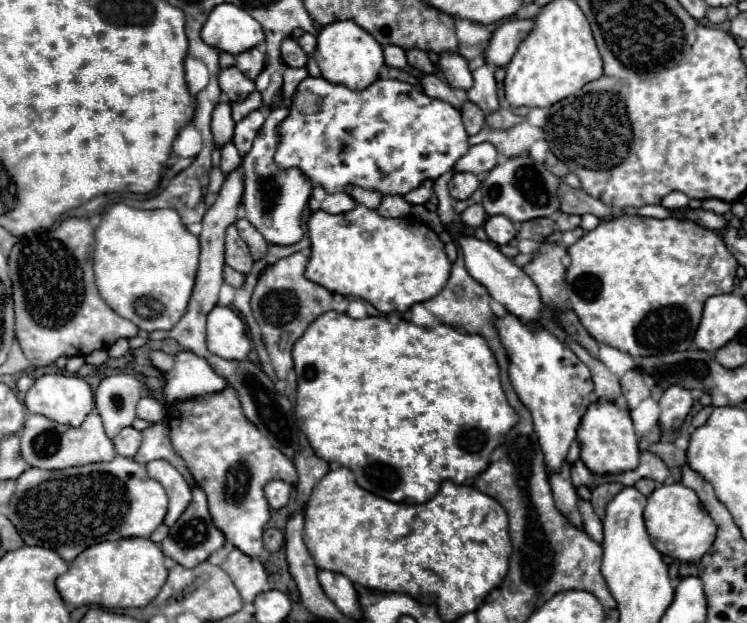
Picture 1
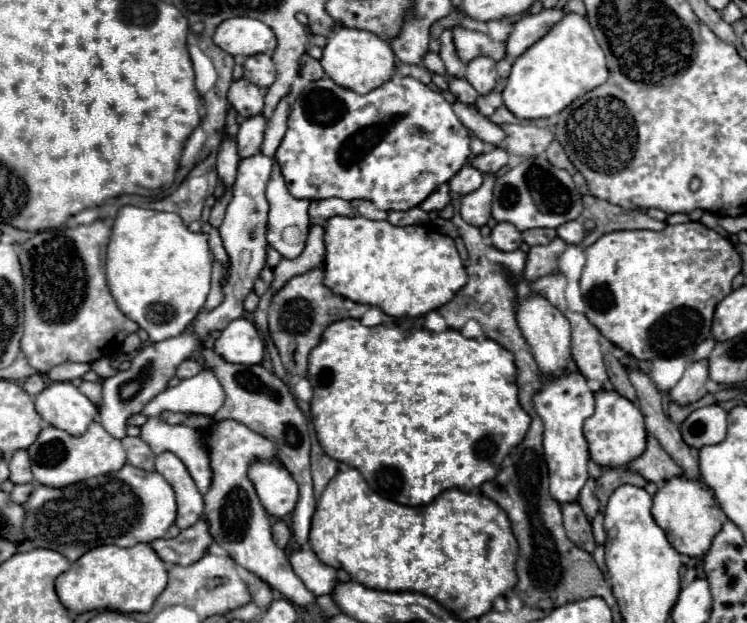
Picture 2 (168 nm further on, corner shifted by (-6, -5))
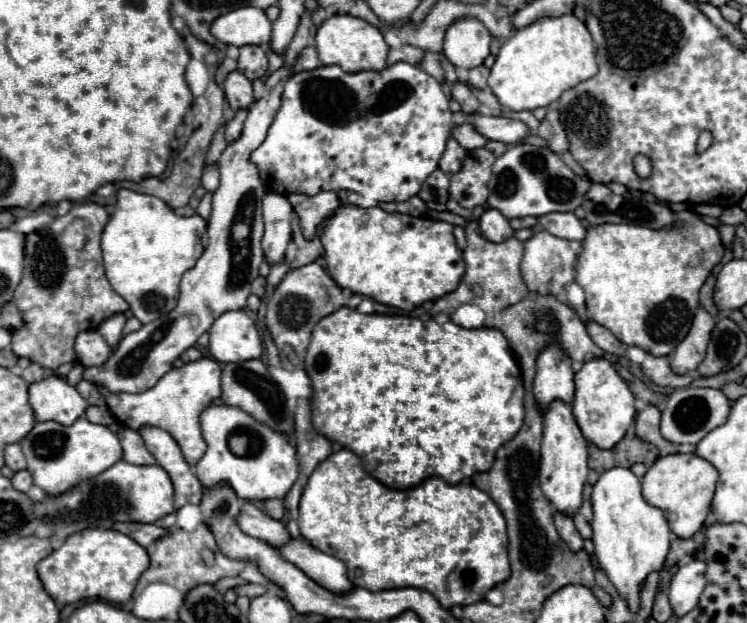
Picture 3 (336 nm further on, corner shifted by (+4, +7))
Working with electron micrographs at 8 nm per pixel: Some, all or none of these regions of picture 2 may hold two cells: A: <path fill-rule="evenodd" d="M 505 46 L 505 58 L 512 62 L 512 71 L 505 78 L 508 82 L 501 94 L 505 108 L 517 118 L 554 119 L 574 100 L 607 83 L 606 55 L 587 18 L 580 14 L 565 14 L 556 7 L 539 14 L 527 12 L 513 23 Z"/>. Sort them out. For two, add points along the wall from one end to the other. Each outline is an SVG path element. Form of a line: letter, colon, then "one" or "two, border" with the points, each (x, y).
A: two, border (565, 14), (532, 45), (511, 61)

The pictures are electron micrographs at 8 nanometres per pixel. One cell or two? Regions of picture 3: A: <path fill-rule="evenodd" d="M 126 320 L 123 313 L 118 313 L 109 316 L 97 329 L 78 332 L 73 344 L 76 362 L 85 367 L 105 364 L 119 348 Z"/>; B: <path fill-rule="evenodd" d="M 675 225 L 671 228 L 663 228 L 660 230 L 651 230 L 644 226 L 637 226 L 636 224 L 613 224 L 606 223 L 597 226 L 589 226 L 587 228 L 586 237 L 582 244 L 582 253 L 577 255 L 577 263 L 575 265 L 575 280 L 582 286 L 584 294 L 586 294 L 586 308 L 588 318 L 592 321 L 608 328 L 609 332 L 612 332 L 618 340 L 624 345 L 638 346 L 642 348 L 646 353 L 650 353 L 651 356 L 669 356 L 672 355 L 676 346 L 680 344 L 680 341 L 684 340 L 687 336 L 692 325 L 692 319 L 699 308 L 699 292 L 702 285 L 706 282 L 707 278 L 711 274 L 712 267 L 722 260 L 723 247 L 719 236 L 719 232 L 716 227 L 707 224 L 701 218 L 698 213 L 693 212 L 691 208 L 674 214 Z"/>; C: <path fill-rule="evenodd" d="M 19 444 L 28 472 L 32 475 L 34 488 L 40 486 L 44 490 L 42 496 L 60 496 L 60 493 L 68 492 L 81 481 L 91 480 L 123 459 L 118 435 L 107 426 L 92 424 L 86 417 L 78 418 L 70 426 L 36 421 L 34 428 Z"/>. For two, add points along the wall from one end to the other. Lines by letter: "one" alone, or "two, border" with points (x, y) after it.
A: two, border (97, 329), (105, 341), (113, 352)
B: one
C: one

